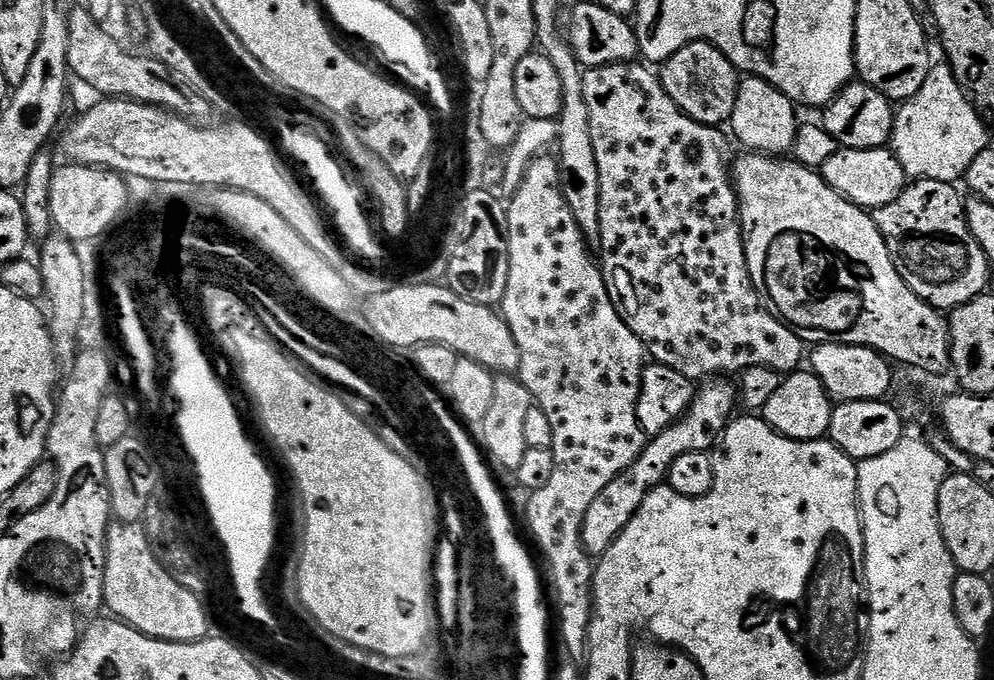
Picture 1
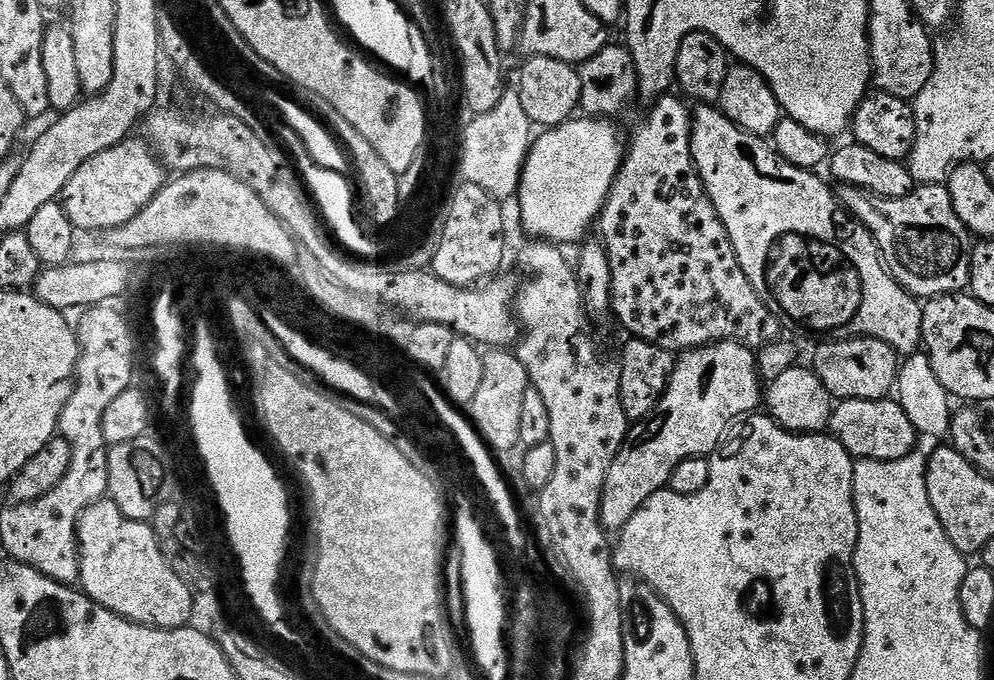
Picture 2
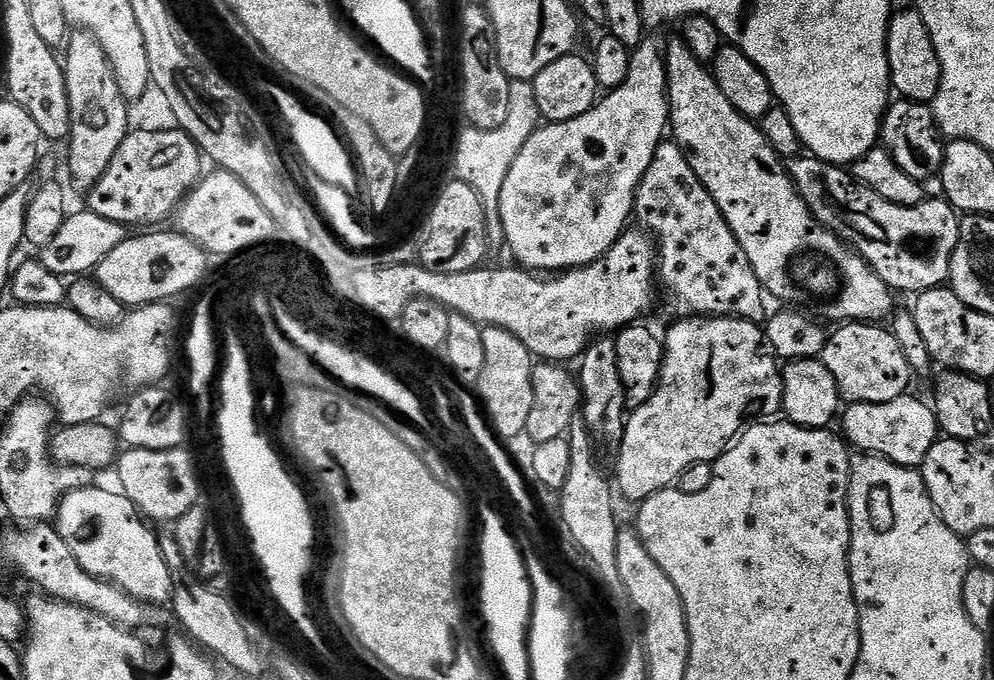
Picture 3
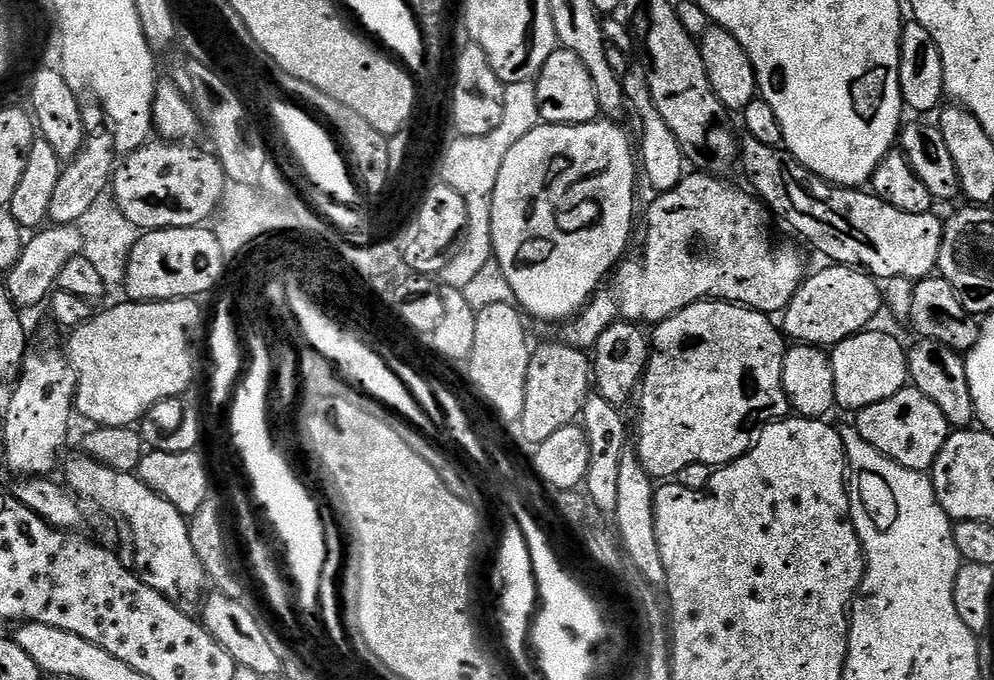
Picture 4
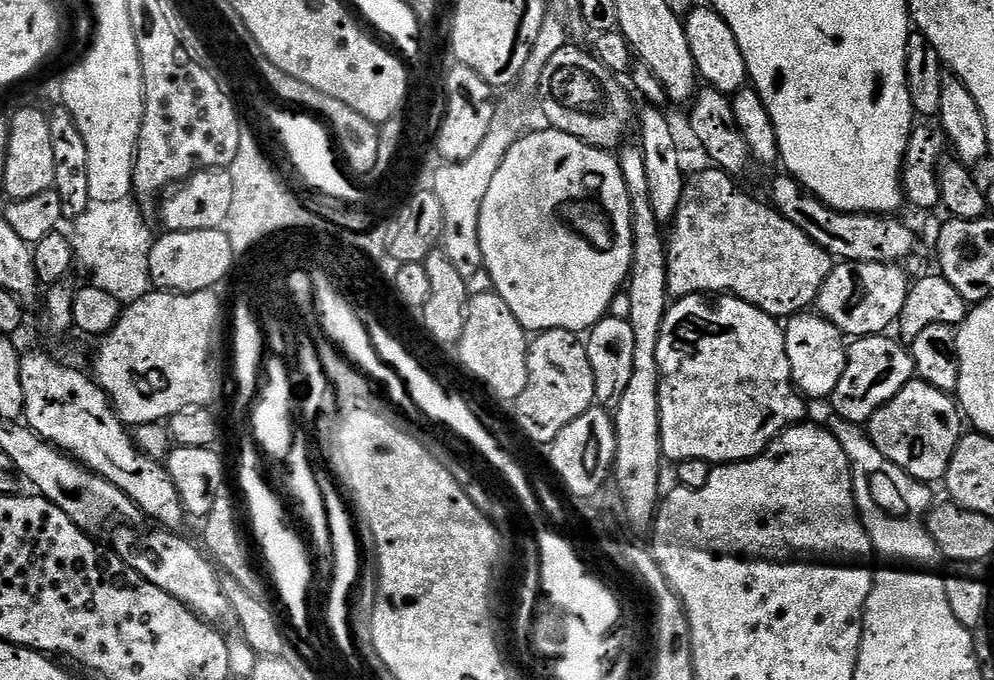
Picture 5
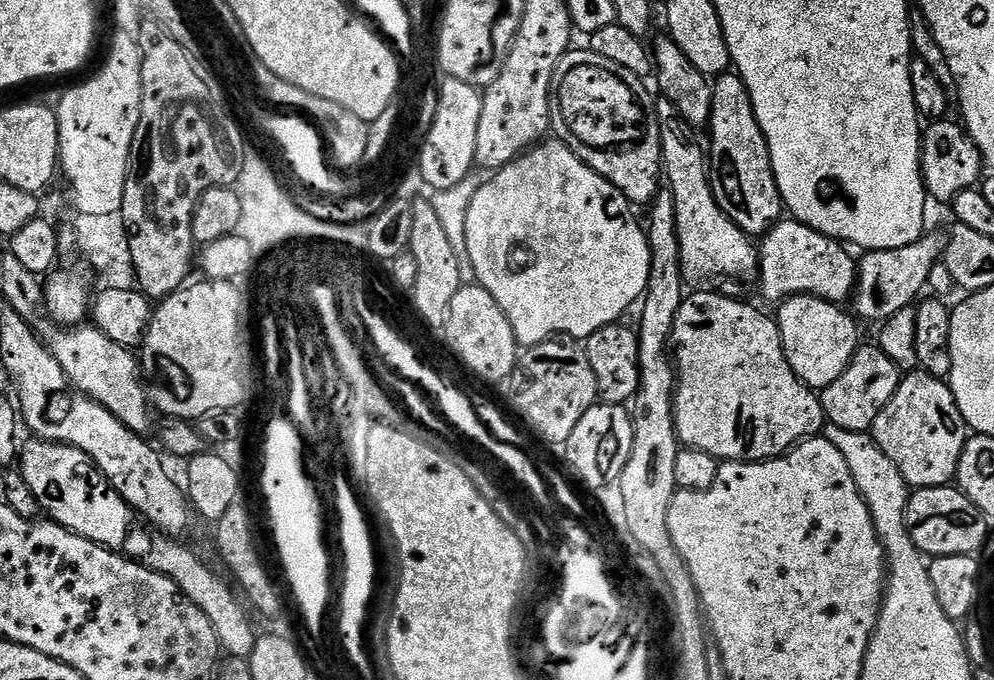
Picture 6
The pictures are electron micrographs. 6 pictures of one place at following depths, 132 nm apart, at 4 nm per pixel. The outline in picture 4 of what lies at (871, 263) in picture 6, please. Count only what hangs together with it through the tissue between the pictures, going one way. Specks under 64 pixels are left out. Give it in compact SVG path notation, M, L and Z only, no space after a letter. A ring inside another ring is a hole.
M835 262L827 265L821 272L816 272L805 279L804 285L794 294L794 298L782 313L782 331L789 341L796 344L810 344L813 346L835 346L846 338L857 336L865 331L868 324L882 310L882 288L867 272L852 268L849 264L837 264Z

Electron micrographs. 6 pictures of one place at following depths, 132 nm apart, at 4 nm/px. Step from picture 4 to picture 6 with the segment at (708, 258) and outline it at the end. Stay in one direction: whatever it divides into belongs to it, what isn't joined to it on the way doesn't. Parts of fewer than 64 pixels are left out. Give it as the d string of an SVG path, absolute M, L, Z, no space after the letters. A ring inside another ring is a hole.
M791 218L781 219L779 224L764 233L758 244L758 281L760 292L768 300L783 302L791 296L817 296L831 304L843 305L844 300L851 301L856 291L858 264L841 241L830 238L805 224L799 224Z

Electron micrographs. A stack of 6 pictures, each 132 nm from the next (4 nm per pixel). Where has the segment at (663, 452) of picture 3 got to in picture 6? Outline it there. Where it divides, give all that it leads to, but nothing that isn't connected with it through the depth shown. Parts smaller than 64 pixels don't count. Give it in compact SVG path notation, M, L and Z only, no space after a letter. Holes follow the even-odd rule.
M696 292L685 295L682 306L676 315L676 321L672 327L671 343L674 345L674 368L678 373L676 387L674 389L674 403L672 413L676 419L676 439L684 448L693 448L699 452L705 452L716 457L720 462L751 462L753 460L772 460L776 456L782 456L789 448L796 447L801 440L807 440L810 436L819 436L823 433L826 423L824 408L820 404L819 395L808 385L796 377L790 362L784 353L782 338L780 337L780 325L772 320L764 312L735 300L732 296L723 296L720 292Z

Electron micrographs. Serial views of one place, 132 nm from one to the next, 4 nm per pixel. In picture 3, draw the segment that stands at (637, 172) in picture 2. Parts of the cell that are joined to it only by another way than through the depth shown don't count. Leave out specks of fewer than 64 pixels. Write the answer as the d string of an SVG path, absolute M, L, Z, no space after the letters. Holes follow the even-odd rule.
M661 142L657 146L652 164L636 188L634 216L654 237L658 249L658 284L664 287L664 296L673 317L737 316L740 320L757 322L765 319L766 293L760 286L758 274L754 274L754 266L750 266L750 258L746 258L746 250L742 250L722 210L718 210L698 174L690 170L690 162L686 162L683 150L674 142Z

